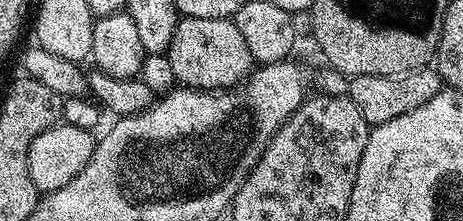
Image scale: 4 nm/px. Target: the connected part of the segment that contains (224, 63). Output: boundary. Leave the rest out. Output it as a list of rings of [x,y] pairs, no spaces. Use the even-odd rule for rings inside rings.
[[[218,18],[177,19],[174,38],[170,38],[170,46],[166,53],[173,64],[173,72],[177,81],[188,90],[232,90],[241,82],[248,79],[254,68],[254,61],[246,41],[238,31],[235,19],[219,20]]]

